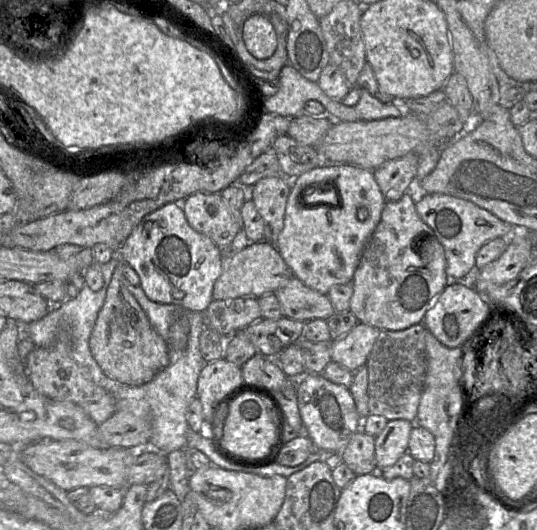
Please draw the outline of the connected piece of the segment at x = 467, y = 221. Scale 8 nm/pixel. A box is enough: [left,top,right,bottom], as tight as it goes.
[414,189,515,285]

